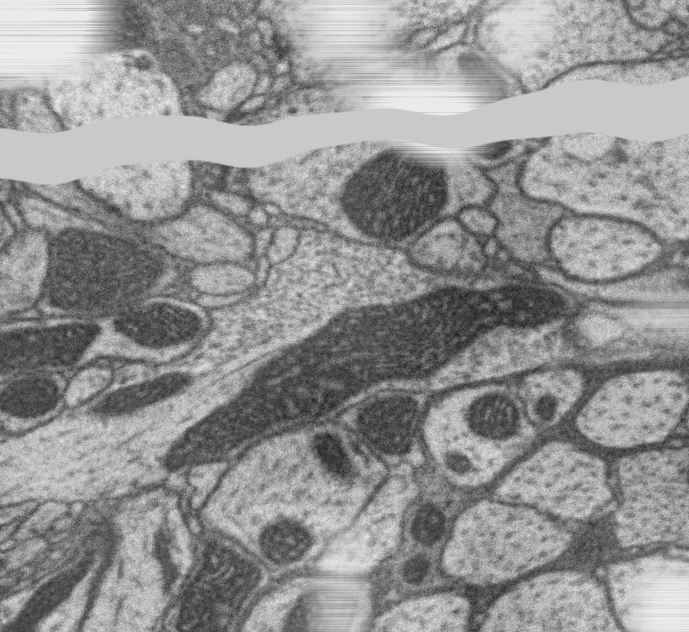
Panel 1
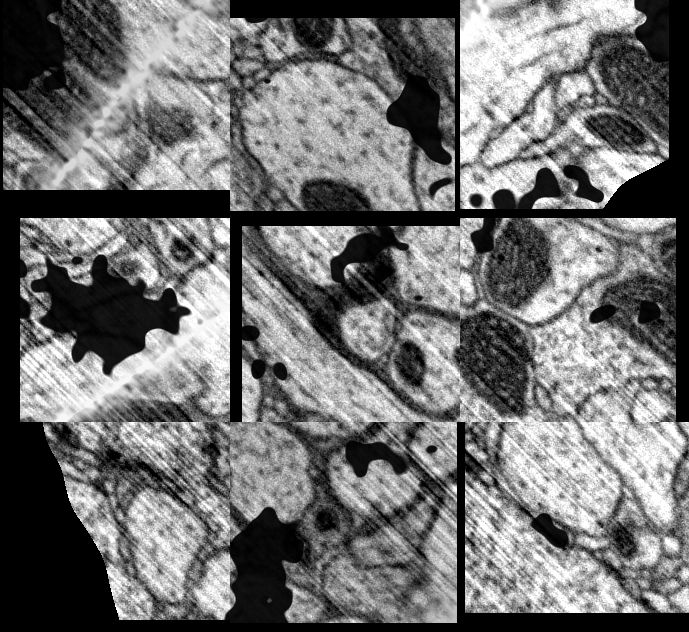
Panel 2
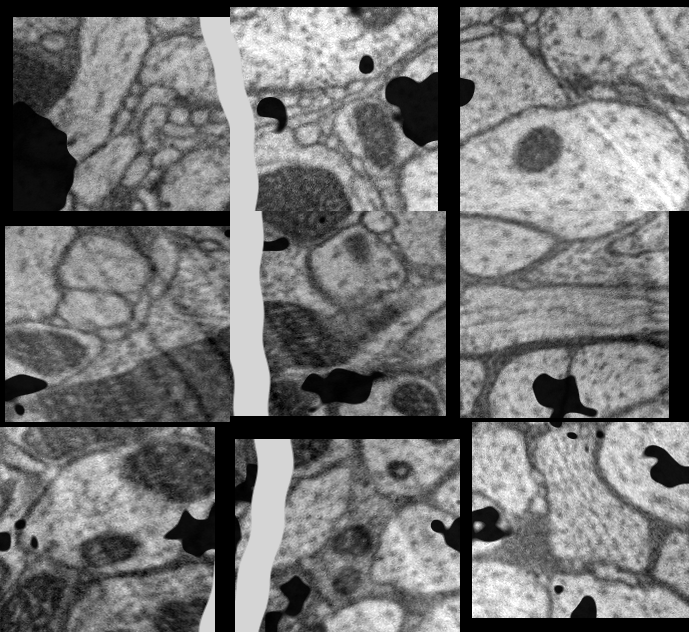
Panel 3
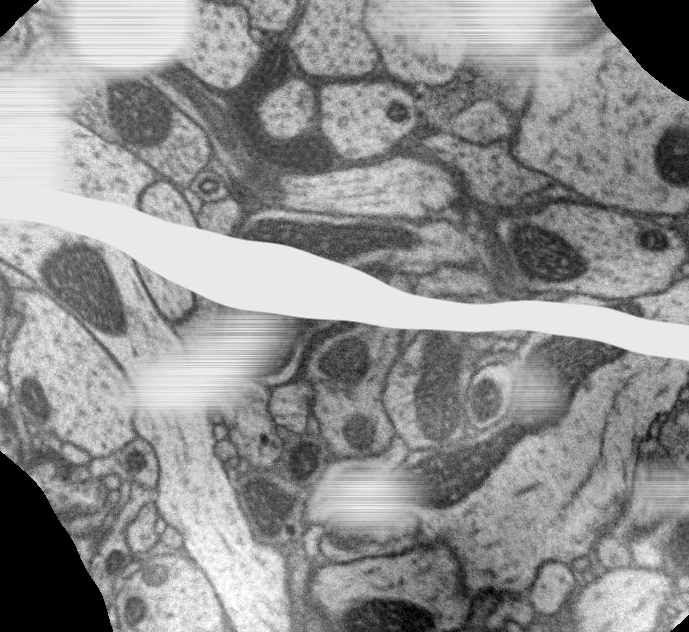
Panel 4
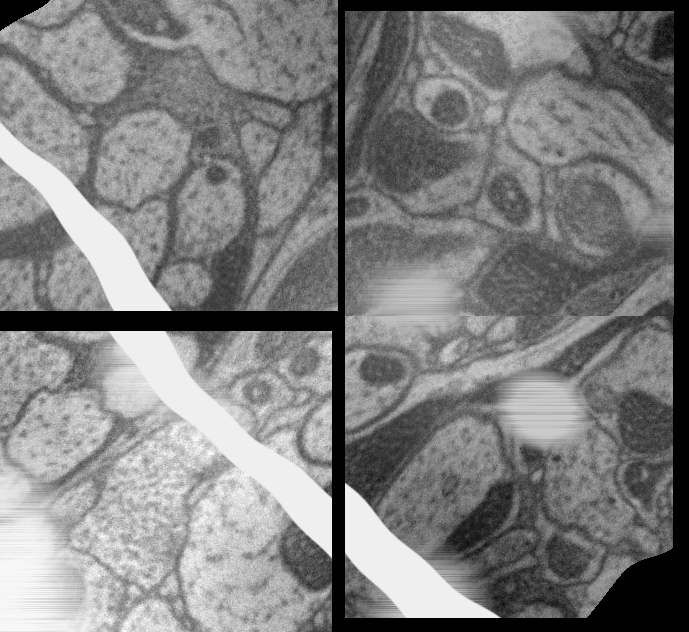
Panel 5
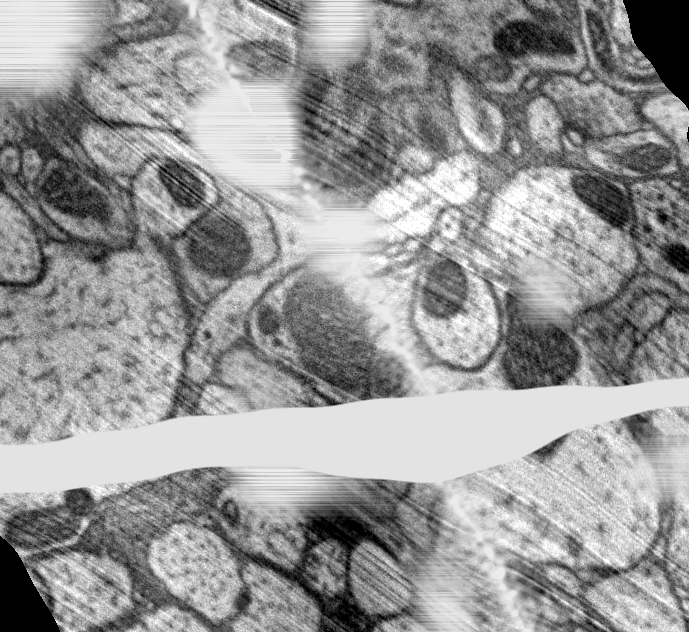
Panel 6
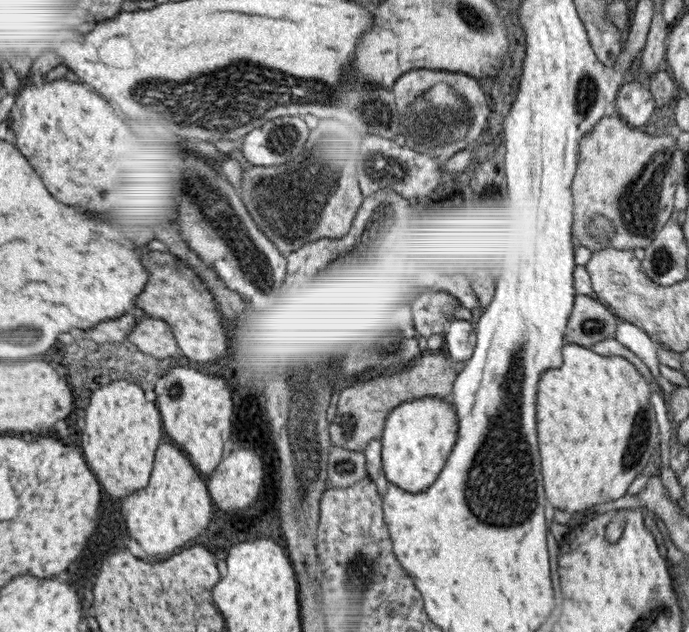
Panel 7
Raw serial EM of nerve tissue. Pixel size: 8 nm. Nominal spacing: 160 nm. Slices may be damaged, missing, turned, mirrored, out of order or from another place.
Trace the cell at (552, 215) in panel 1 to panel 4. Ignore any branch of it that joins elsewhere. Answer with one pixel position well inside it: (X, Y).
(219, 220)

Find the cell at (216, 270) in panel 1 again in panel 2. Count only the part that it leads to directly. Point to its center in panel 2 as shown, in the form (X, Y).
(659, 420)

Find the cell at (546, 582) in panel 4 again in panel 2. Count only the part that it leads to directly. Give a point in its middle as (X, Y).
(570, 86)

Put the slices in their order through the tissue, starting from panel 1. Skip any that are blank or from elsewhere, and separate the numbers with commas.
1, 3, 2, 4, 7, 5, 6

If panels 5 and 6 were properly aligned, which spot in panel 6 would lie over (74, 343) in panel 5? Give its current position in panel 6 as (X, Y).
(321, 630)

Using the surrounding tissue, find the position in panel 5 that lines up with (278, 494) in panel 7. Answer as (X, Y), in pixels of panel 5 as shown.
(201, 359)

